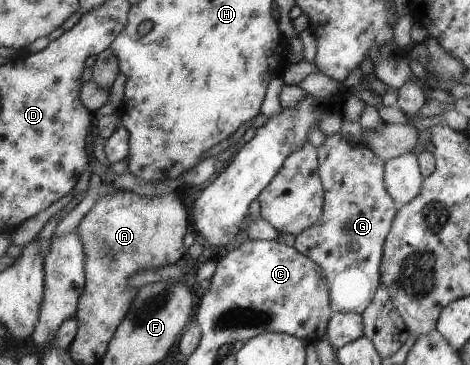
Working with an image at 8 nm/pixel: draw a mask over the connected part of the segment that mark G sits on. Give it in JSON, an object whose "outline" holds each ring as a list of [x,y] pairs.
{"outline":[[[340,131],[329,135],[318,148],[319,175],[325,188],[323,217],[319,223],[296,236],[295,247],[323,267],[330,287],[331,309],[334,313],[351,311],[362,314],[371,305],[382,285],[382,261],[387,236],[391,233],[399,206],[386,186],[386,163],[367,145],[345,139]]]}

